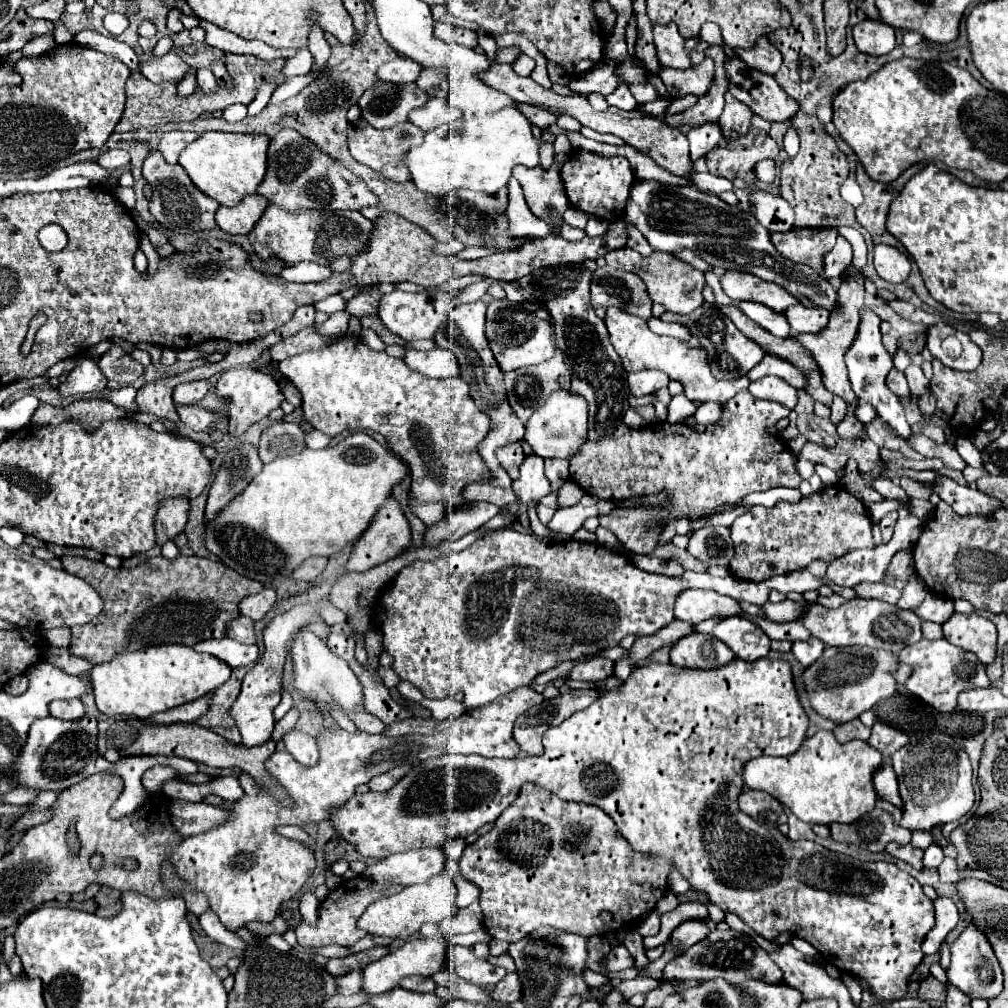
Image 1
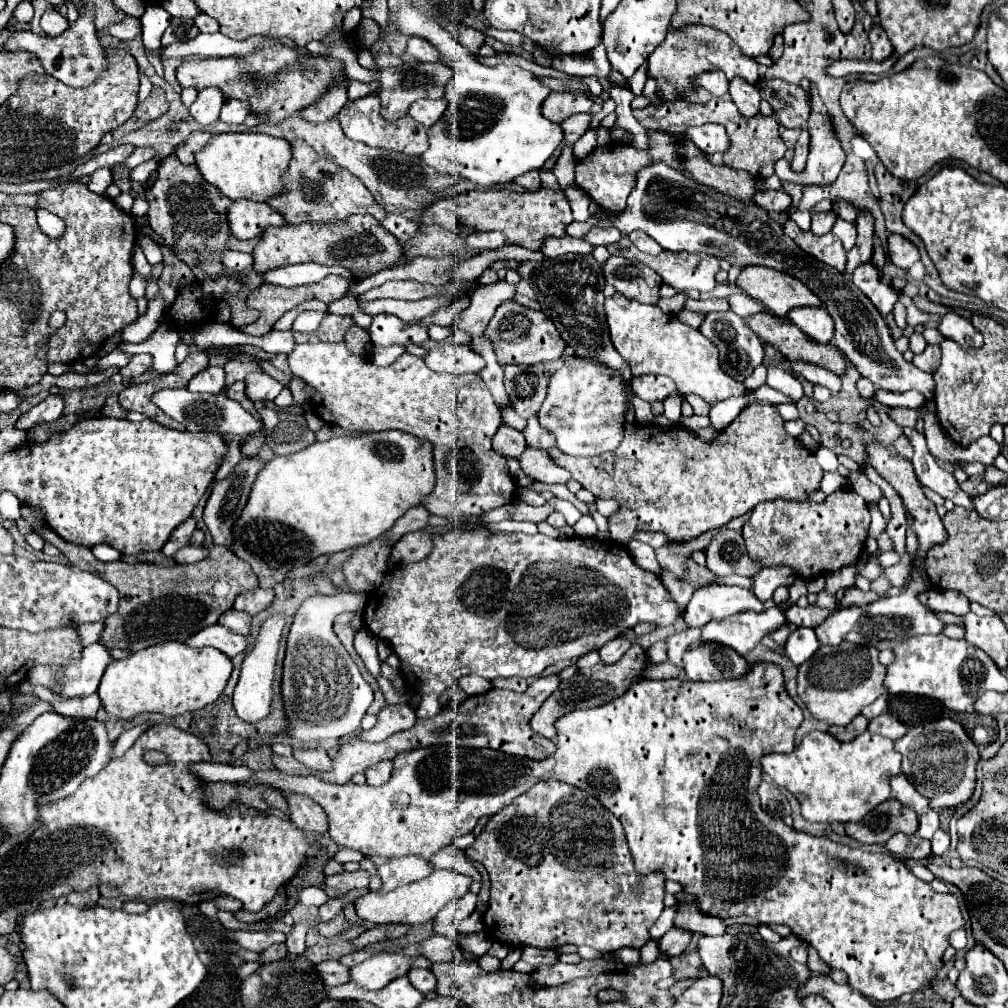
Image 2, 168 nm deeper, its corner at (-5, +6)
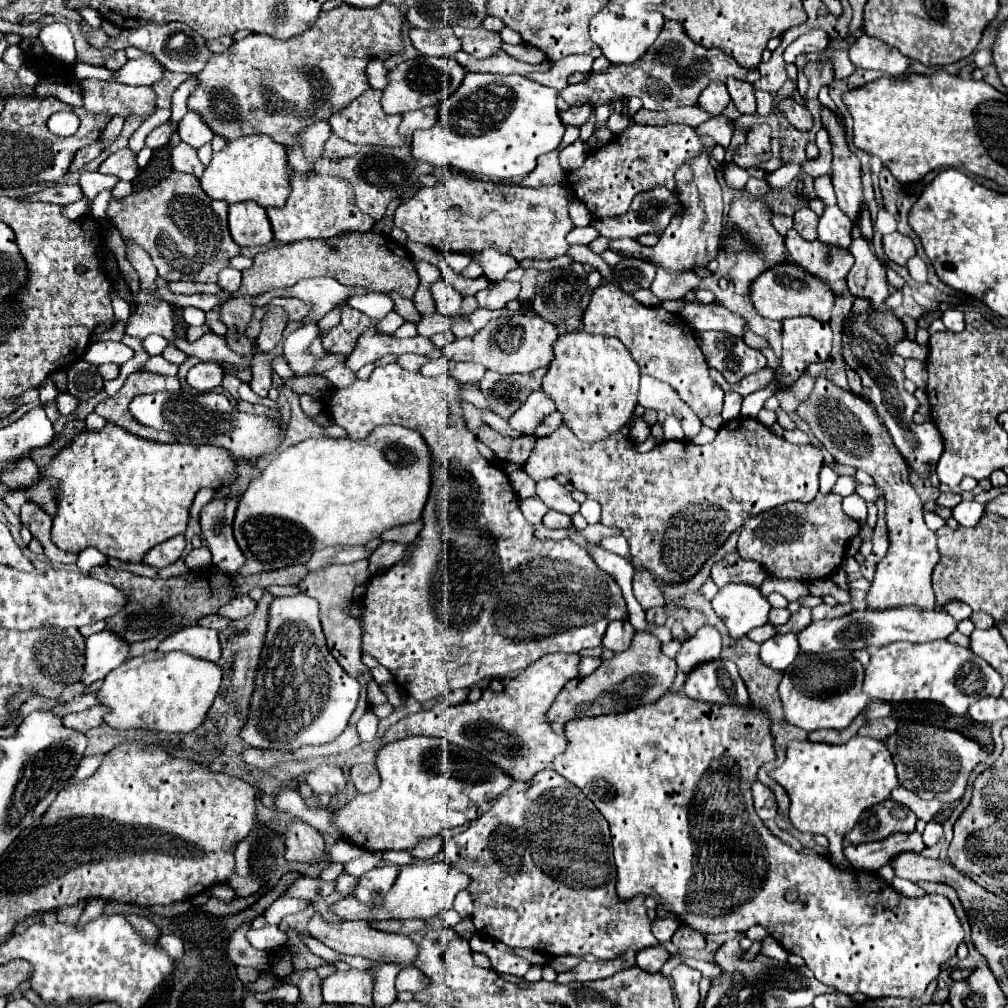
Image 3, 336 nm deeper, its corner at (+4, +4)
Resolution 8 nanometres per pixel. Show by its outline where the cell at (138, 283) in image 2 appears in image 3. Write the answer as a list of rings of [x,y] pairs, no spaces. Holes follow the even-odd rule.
[[[115,298],[113,300],[113,312],[115,312],[117,322],[127,322],[127,318],[131,314],[131,306],[123,298]]]

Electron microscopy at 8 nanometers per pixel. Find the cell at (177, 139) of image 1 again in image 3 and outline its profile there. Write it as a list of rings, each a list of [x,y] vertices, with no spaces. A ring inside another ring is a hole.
[[[181,142],[179,146],[173,148],[171,160],[173,160],[173,168],[177,172],[187,172],[187,174],[193,174],[197,178],[203,176],[205,168],[203,168],[201,160],[197,158],[197,150],[191,150],[191,146],[187,146],[185,142]]]

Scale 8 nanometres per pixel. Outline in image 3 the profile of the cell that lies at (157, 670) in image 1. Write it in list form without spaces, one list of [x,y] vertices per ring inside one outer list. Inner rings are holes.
[[[151,650],[143,656],[125,660],[119,668],[115,668],[111,674],[105,676],[103,688],[99,690],[101,704],[111,708],[105,716],[105,722],[117,730],[159,730],[159,732],[167,732],[167,734],[193,732],[195,728],[199,728],[205,722],[207,710],[211,708],[211,704],[221,688],[221,680],[223,680],[223,672],[213,662],[205,662],[201,658],[191,658],[189,654],[181,654],[181,652],[159,654],[159,652]]]

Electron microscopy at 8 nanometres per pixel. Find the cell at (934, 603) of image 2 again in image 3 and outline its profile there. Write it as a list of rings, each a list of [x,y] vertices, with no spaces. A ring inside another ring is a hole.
[[[949,602],[949,604],[945,606],[945,610],[947,610],[957,622],[967,620],[967,618],[971,618],[971,614],[973,614],[973,610],[971,610],[967,604],[963,604],[963,602]]]

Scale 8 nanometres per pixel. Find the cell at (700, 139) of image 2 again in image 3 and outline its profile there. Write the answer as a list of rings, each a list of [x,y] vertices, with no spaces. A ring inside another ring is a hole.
[[[723,114],[723,116],[717,116],[717,118],[711,118],[711,120],[703,122],[697,128],[697,132],[699,134],[709,134],[717,144],[727,148],[729,142],[731,142],[731,136],[733,136],[733,120]]]

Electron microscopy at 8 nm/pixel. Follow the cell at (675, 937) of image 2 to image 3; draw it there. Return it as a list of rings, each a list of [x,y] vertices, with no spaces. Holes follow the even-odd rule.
[[[657,946],[657,948],[647,948],[647,950],[637,952],[635,964],[637,964],[641,970],[645,970],[645,972],[655,974],[655,972],[661,970],[661,966],[663,966],[667,960],[669,960],[669,952],[667,952],[665,948],[661,948],[661,946]]]

